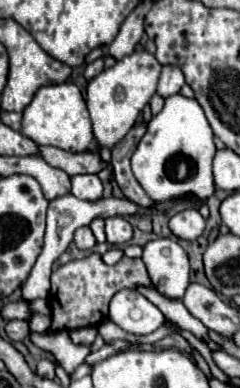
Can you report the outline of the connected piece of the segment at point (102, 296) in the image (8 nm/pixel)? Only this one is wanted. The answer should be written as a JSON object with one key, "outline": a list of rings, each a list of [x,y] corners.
{"outline":[[[96,252],[82,260],[72,260],[72,262],[60,266],[58,270],[52,272],[50,282],[52,282],[52,286],[50,286],[48,302],[52,308],[52,324],[50,324],[48,332],[76,330],[76,328],[86,328],[86,326],[98,328],[102,322],[108,320],[108,304],[118,290],[138,288],[138,286],[154,288],[148,278],[146,266],[140,258],[124,256],[118,264],[108,266],[102,262],[102,256]]]}

